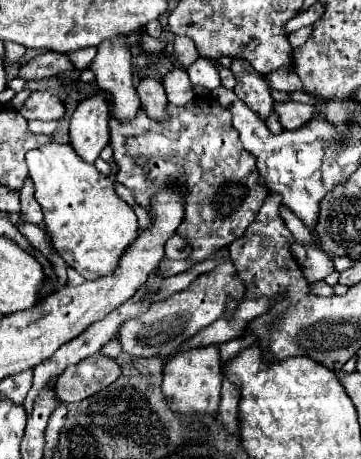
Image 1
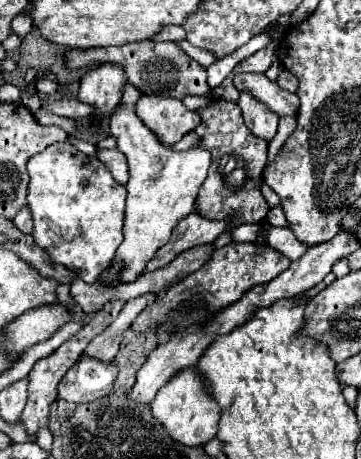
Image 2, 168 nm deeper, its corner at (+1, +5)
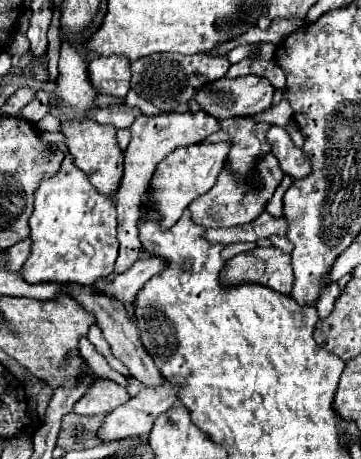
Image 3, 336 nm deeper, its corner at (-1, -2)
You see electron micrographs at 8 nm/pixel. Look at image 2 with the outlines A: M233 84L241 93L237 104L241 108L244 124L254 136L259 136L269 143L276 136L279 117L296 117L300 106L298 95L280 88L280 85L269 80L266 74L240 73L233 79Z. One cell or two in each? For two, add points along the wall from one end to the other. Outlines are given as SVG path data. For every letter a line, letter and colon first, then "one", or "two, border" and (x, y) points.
A: two, border (241, 93), (247, 91), (279, 116)

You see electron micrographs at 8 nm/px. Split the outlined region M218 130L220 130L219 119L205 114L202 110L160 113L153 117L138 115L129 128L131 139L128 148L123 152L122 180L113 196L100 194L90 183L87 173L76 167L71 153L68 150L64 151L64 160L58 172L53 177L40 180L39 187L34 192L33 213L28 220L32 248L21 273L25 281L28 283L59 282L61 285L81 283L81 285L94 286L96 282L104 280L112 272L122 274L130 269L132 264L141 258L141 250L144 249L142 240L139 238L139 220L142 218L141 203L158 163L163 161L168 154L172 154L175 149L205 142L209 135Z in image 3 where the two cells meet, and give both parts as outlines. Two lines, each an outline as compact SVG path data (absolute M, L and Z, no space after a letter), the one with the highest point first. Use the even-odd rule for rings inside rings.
M185 111L184 113L160 113L149 117L140 114L131 123L129 131L131 139L128 148L123 152L123 175L119 189L113 194L117 212L117 240L119 242L118 256L114 265L114 274L122 274L132 267L132 264L141 258L143 250L142 240L139 238L139 220L141 220L141 203L150 179L158 163L163 161L168 154L180 147L195 145L205 142L205 139L220 130L219 119L215 119L204 111Z
M68 150L53 177L40 180L34 192L33 213L28 223L32 248L23 266L28 283L81 283L94 286L114 271L118 256L117 212L113 196L100 194L87 173L76 167Z

